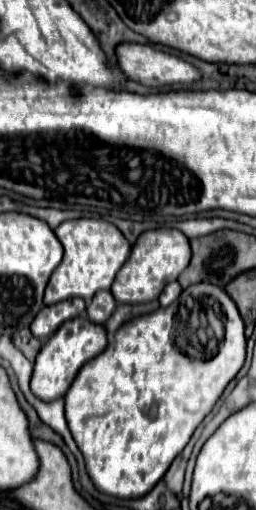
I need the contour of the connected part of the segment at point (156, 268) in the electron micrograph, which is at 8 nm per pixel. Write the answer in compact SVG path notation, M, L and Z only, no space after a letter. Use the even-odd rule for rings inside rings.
M179 229L143 231L135 241L129 259L117 273L111 293L113 293L115 301L119 301L119 303L135 305L135 303L153 301L159 297L159 293L163 291L163 287L169 281L177 281L179 273L189 265L189 261L191 261L189 239Z

